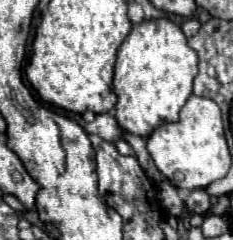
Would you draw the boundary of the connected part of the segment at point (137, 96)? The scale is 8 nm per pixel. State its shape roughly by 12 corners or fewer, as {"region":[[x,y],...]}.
{"region":[[169,19],[117,51],[115,119],[149,137],[179,121],[197,53]]}

